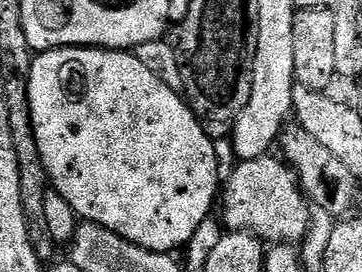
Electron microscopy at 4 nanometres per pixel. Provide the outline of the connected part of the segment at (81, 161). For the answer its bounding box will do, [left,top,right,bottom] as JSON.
[29,47,221,253]

